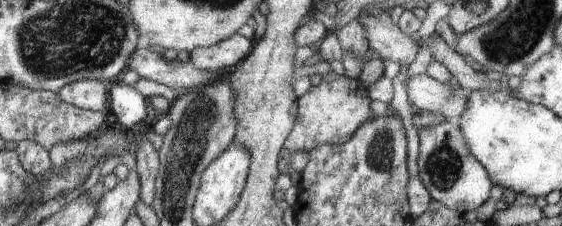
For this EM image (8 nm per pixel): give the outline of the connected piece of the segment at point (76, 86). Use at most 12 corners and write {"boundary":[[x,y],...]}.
{"boundary":[[78,80],[61,87],[63,102],[85,110],[105,111],[103,80]]}

